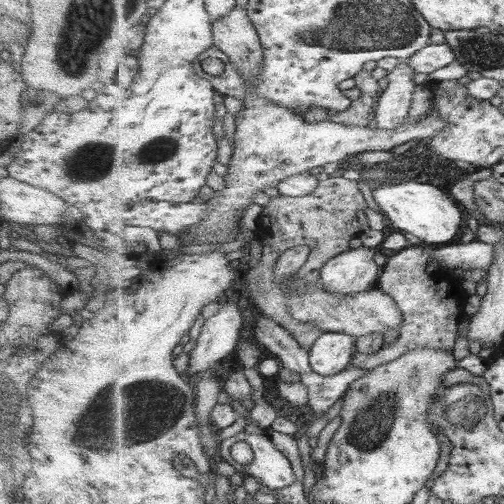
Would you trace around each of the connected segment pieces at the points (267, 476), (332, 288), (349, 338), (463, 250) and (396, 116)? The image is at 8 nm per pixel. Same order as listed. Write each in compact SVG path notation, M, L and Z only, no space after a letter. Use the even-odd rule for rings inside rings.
M243 431L237 436L227 438L220 443L221 459L232 465L237 472L261 480L269 489L279 490L297 482L293 466L289 458L273 444L273 438L266 434L251 434ZM235 442L246 442L252 449L254 459L250 464L239 464L233 454L231 446Z
M361 246L332 258L320 271L322 285L334 295L355 294L376 288L382 273L382 267L373 260L377 250Z
M324 332L310 348L310 365L315 372L331 376L345 370L354 359L353 335Z
M472 240L468 243L456 241L435 247L430 262L443 269L480 269L489 272L495 257L496 252L492 244L479 240Z
M407 61L399 64L388 74L388 85L381 92L374 108L377 128L395 130L405 125L414 106L413 95L417 84L413 82L416 70Z

